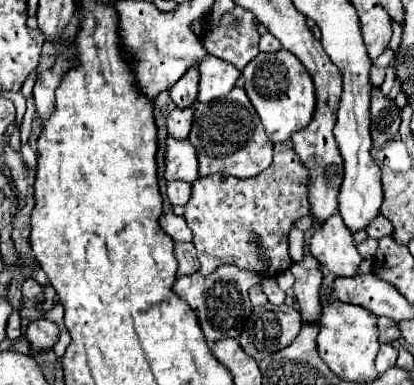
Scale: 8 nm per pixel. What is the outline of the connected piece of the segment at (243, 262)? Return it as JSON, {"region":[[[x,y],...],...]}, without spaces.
{"region":[[[280,142],[274,146],[274,162],[270,164],[268,170],[254,178],[234,178],[234,176],[222,176],[222,174],[212,174],[206,178],[198,178],[192,184],[192,198],[186,204],[186,222],[194,232],[194,246],[198,250],[198,260],[200,260],[200,274],[208,276],[216,268],[224,264],[238,266],[240,270],[256,272],[262,278],[276,278],[284,264],[286,268],[292,264],[292,258],[288,256],[288,232],[290,226],[306,216],[310,212],[308,204],[308,170],[296,156],[292,142]]]}

